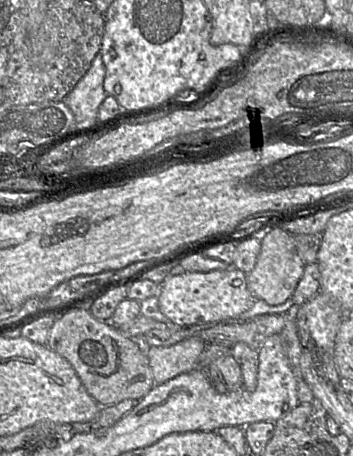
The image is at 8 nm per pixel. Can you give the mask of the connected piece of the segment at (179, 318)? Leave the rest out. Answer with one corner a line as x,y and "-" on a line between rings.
234,267
209,272
185,272
167,278
159,286
160,312
180,326
237,318
250,309
257,299
247,288
246,274

